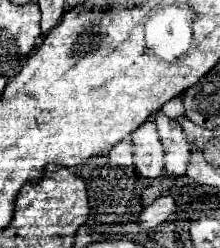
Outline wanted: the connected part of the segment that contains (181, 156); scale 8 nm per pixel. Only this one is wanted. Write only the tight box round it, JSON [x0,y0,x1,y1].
[154,112,190,176]

